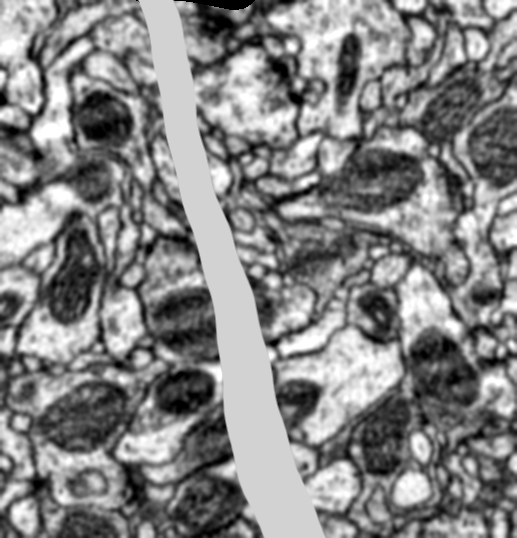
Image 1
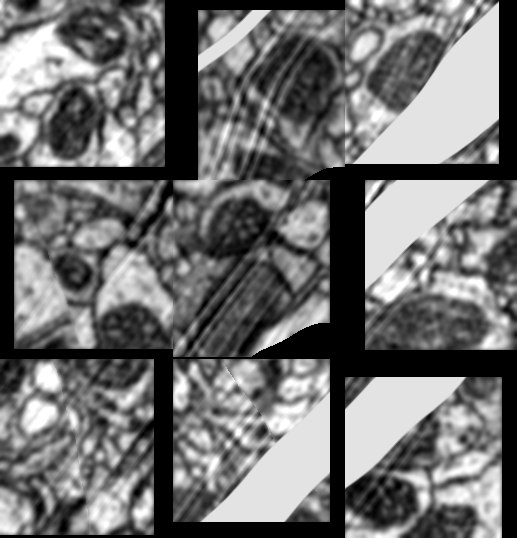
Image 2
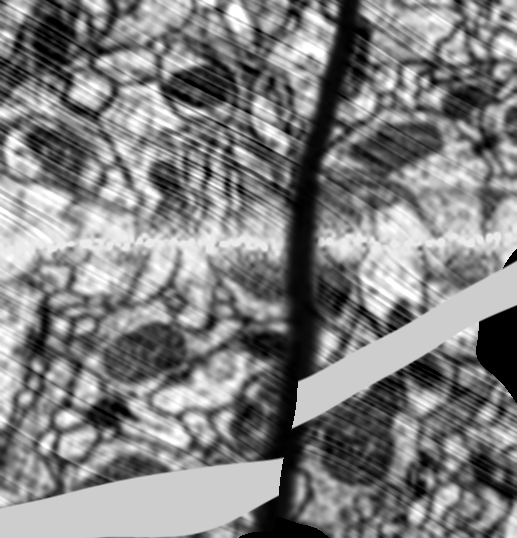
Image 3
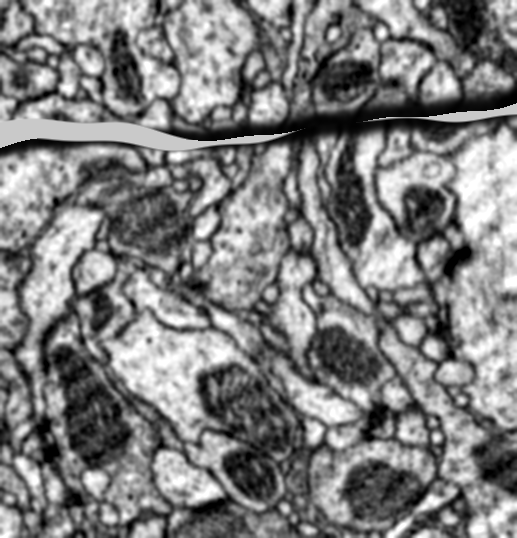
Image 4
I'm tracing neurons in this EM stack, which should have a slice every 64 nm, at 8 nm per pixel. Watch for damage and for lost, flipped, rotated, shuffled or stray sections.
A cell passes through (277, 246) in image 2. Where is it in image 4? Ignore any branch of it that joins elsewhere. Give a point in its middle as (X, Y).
(148, 534)

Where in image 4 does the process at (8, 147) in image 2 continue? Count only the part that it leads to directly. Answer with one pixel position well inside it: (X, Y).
(422, 172)

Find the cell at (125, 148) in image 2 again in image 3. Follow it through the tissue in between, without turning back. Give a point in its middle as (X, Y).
(192, 278)

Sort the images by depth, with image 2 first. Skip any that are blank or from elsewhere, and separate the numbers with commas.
2, 1, 3, 4

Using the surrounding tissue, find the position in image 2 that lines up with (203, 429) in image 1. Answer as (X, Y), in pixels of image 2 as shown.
(403, 535)

